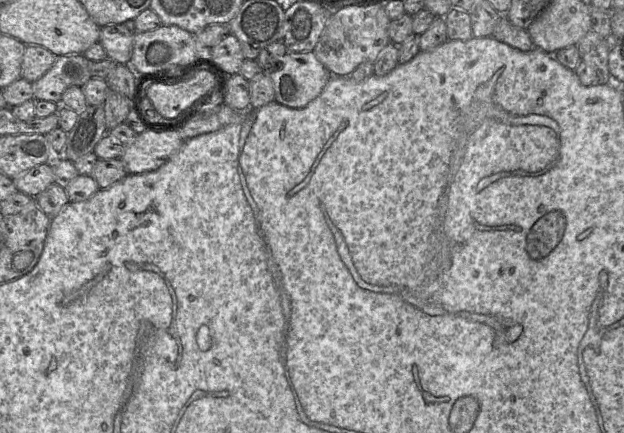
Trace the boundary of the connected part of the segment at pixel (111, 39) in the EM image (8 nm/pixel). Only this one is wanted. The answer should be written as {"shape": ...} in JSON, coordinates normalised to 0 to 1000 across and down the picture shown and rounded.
{"shape":[[[199,55],[171,58],[160,69],[159,99],[175,136],[189,148],[208,150],[215,76]]]}

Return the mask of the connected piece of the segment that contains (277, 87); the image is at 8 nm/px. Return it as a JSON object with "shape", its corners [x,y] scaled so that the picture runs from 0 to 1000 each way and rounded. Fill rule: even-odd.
{"shape":[[[502,118],[462,120],[450,157],[433,169],[441,233],[466,249],[486,249],[506,229],[530,180]]]}

